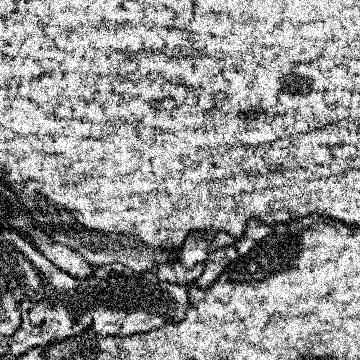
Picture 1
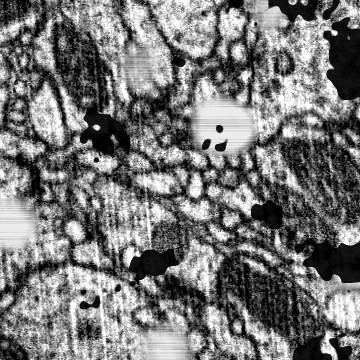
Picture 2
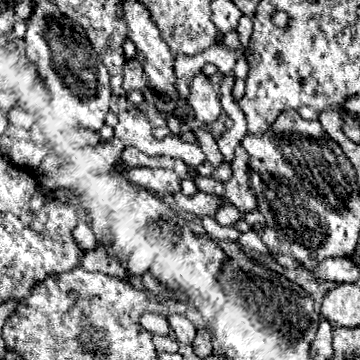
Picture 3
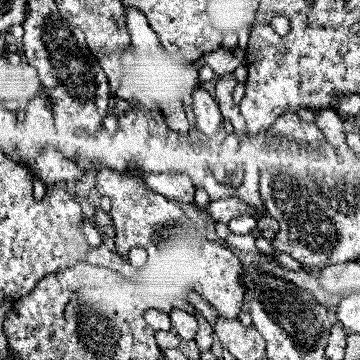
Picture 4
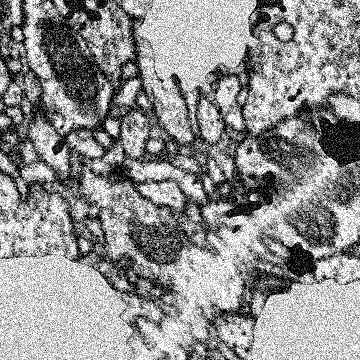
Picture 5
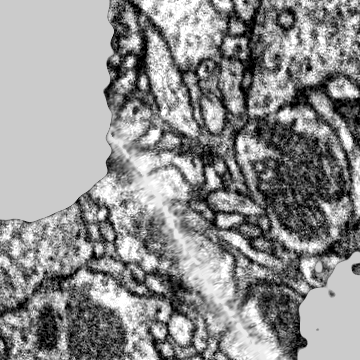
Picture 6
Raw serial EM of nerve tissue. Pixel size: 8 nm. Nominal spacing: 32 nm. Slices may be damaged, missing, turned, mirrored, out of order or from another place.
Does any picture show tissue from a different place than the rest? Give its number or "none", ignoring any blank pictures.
1

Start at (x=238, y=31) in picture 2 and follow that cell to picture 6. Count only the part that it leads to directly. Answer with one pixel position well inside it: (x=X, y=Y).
(x=221, y=0)

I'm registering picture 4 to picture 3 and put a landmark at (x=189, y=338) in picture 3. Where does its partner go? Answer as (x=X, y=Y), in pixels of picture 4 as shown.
(x=190, y=333)

